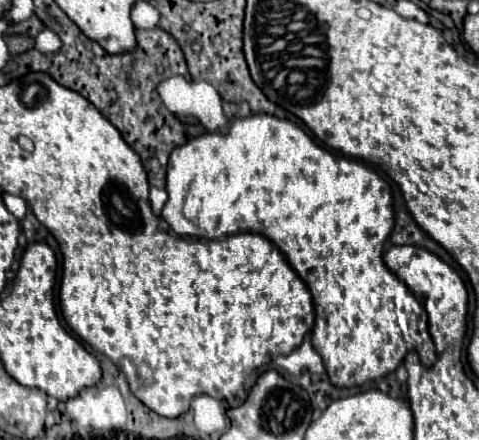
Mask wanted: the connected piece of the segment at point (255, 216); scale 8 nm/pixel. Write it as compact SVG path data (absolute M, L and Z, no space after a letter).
M262 113L262 115L248 115L248 117L232 117L230 123L228 123L226 133L204 133L200 137L194 137L186 145L176 147L170 153L170 161L168 161L166 191L168 191L168 201L164 205L161 218L170 225L171 230L177 235L213 240L224 239L224 237L234 235L238 231L240 233L250 231L250 233L258 233L258 235L268 237L286 255L290 265L296 269L296 273L302 277L302 281L308 285L308 289L312 293L314 309L316 309L316 323L314 323L314 329L312 329L312 345L322 355L328 377L330 377L330 381L334 385L338 385L338 387L354 387L354 385L360 385L364 381L384 377L384 375L396 371L396 367L402 363L402 359L410 351L416 351L420 355L422 365L430 367L436 361L434 343L432 343L432 337L428 333L428 317L426 317L424 305L410 293L406 283L398 279L386 267L386 263L382 259L384 257L384 243L390 237L392 229L394 229L394 201L392 201L390 183L386 179L382 179L376 171L368 169L366 165L362 165L356 159L336 157L328 149L318 147L312 141L312 137L308 137L304 133L304 129L300 129L296 123L292 123L288 119L278 119L278 117L268 115L268 113Z

